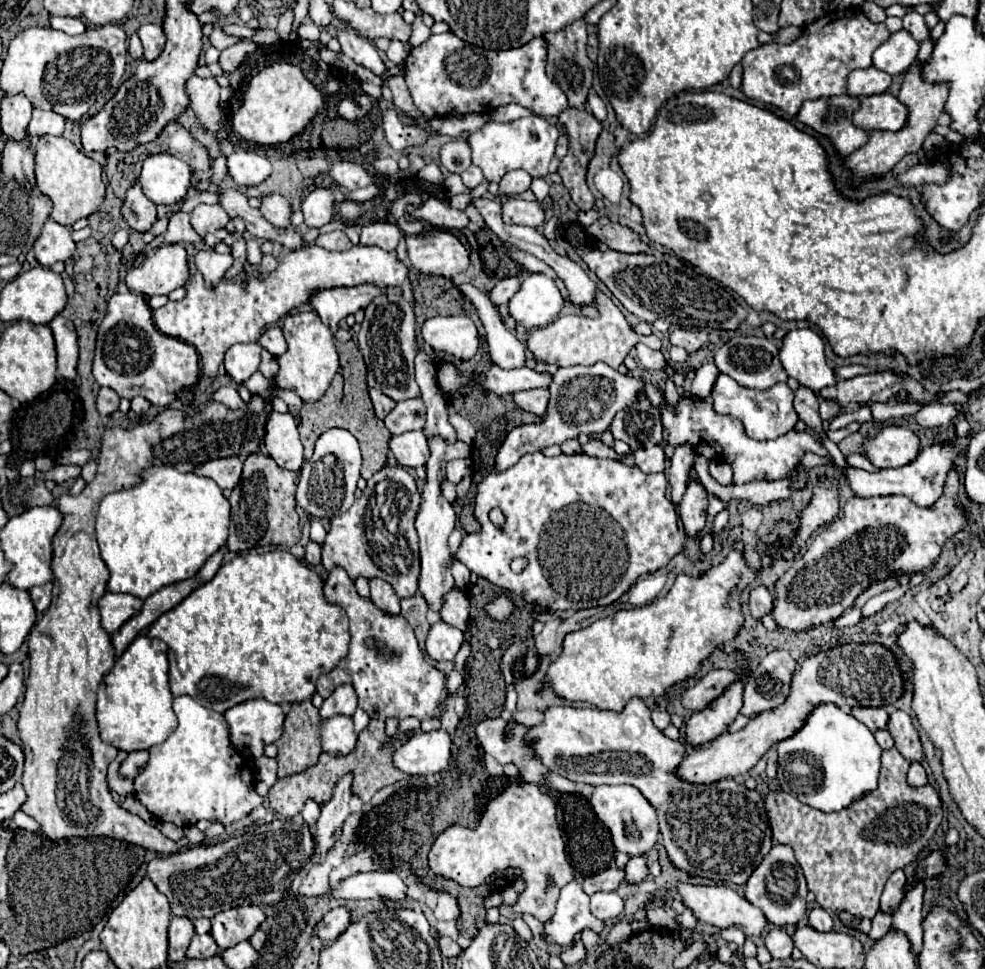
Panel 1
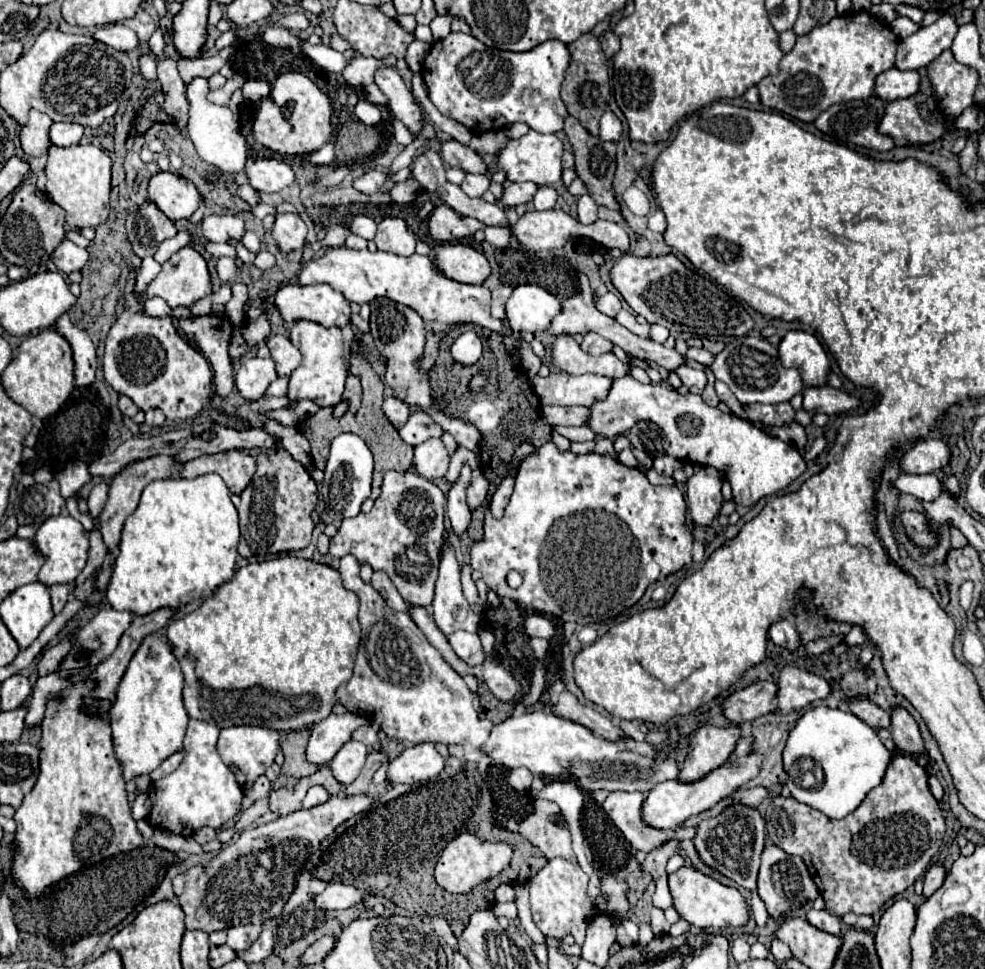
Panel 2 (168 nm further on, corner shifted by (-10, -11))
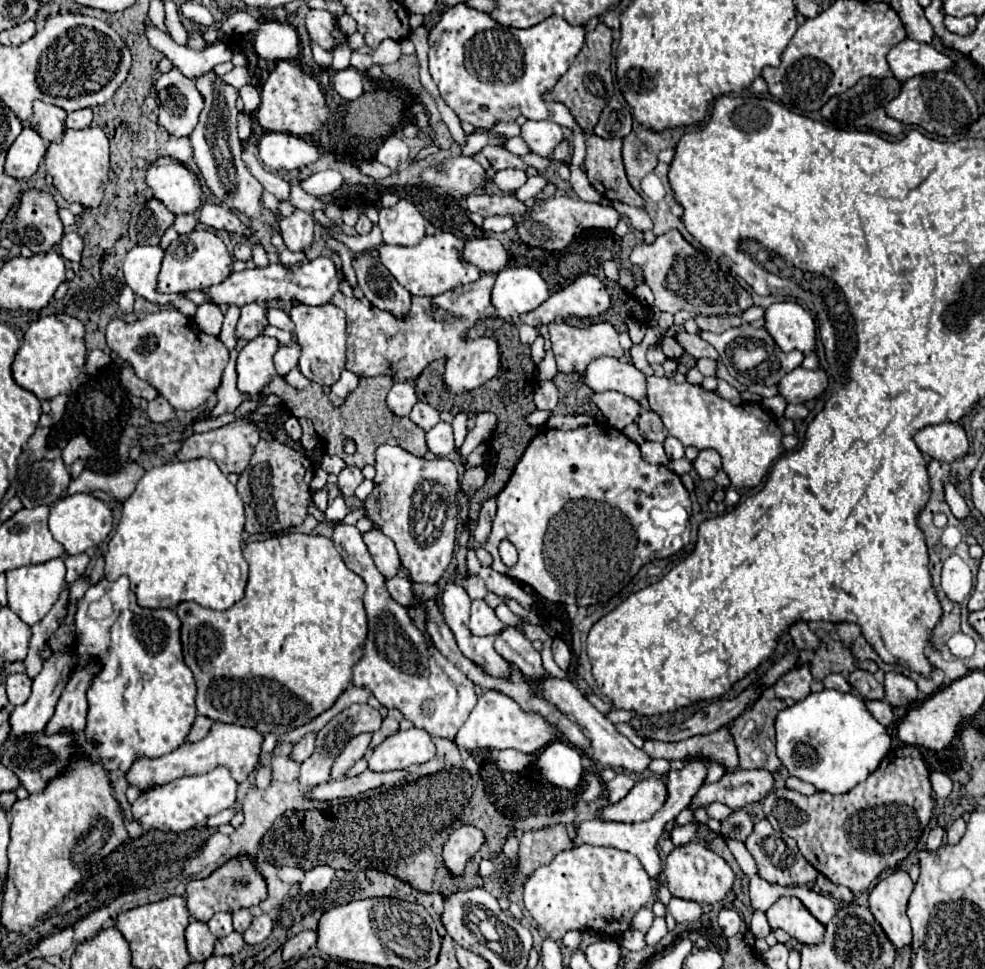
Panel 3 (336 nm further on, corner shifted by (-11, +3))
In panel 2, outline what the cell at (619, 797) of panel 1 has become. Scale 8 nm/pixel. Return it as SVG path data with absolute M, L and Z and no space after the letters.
M611 792L603 802L603 810L607 812L607 816L635 850L651 852L655 850L655 846L659 846L659 842L667 842L671 834L675 834L679 842L694 838L696 830L693 827L655 830L653 826L647 826L643 822L643 798L647 798L645 792Z

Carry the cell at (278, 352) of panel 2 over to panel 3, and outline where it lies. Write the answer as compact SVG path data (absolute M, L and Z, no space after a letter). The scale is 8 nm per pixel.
M280 346L280 350L274 356L274 364L276 364L276 372L284 378L292 368L298 366L298 358L300 358L300 346Z

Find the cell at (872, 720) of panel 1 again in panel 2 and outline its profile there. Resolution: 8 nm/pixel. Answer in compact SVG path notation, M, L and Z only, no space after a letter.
M851 700L849 702L849 710L861 718L863 722L867 722L871 728L879 730L879 728L889 728L891 726L891 714L881 710L879 706L871 704L869 700Z

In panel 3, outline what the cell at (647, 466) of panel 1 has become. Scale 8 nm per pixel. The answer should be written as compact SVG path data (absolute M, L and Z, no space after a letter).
M668 436L668 438L666 438L664 448L666 448L666 454L670 456L670 460L684 458L684 446L682 446L682 444L680 444L680 440L676 440L674 436Z

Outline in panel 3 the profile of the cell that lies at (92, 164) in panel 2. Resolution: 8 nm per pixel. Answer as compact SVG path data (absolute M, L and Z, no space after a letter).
M100 128L66 130L62 142L52 142L44 156L46 172L54 178L56 190L62 198L72 204L78 202L84 208L96 208L104 194L104 184L108 180L108 138Z

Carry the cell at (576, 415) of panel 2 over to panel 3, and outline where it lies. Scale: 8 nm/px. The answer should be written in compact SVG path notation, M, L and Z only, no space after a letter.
M600 392L600 394L594 394L592 404L596 408L600 408L606 414L608 424L618 428L618 430L622 430L630 422L636 422L638 414L642 410L640 402L628 398L628 396L620 394L620 392Z

